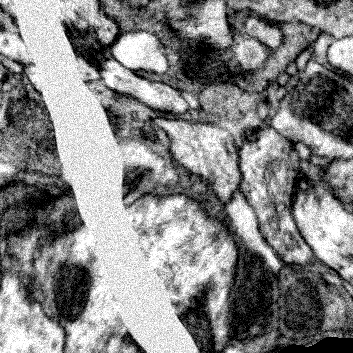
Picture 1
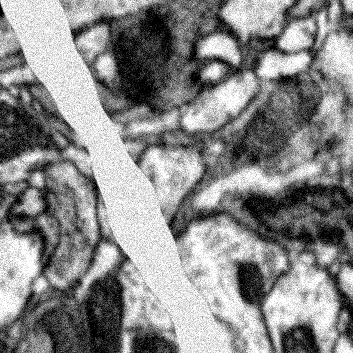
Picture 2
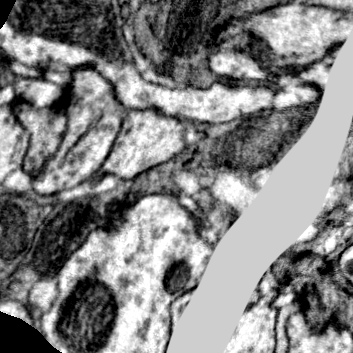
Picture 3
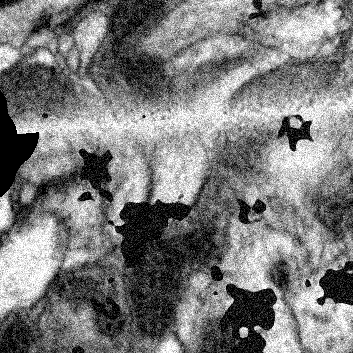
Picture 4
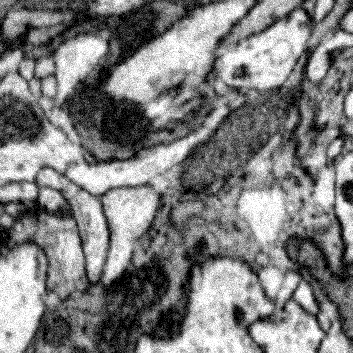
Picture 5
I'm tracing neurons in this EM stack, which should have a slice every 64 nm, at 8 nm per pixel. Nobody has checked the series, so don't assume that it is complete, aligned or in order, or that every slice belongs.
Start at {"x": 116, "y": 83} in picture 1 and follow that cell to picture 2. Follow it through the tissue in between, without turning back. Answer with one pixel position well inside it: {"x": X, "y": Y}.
{"x": 217, "y": 106}

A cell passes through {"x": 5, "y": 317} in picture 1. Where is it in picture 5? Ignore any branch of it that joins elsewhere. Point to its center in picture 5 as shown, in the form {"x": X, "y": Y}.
{"x": 291, "y": 341}

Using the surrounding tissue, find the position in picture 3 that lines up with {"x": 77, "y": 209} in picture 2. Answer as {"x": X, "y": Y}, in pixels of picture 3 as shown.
{"x": 96, "y": 123}

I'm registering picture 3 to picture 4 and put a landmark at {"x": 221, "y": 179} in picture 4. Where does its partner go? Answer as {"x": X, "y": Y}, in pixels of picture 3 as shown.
{"x": 171, "y": 170}

